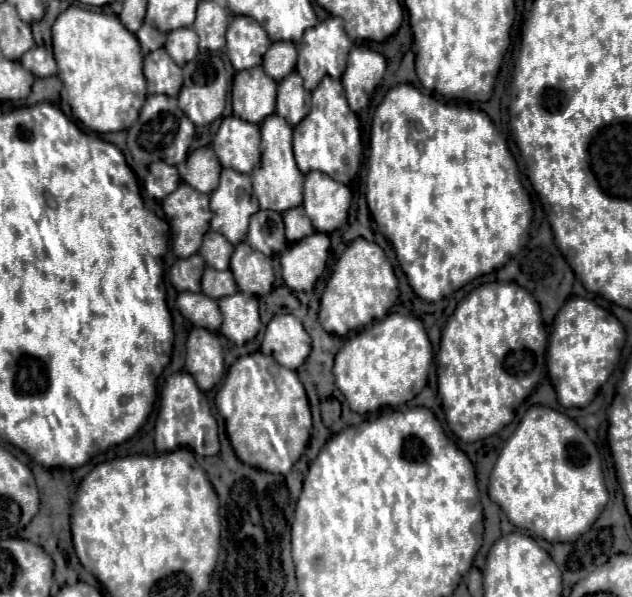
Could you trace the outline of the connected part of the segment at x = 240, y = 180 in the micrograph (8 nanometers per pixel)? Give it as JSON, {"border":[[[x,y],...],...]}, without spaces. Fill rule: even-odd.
{"border":[[[224,168],[220,186],[210,194],[210,210],[210,228],[224,234],[232,244],[242,242],[248,232],[250,216],[260,210],[252,192],[252,178]]]}

